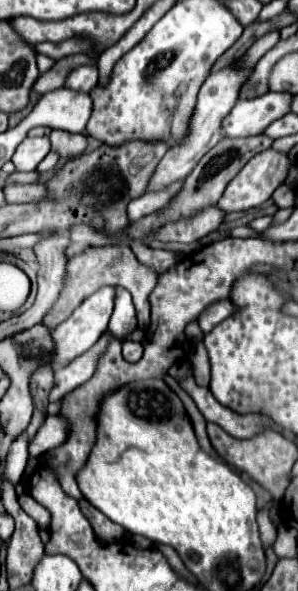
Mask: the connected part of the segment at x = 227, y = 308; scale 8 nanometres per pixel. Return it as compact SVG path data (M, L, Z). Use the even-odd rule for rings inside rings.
M221 299L221 301L211 303L207 307L207 311L199 315L199 327L201 327L201 331L207 335L217 323L221 323L229 315L233 315L233 311L235 311L235 305L229 299Z

